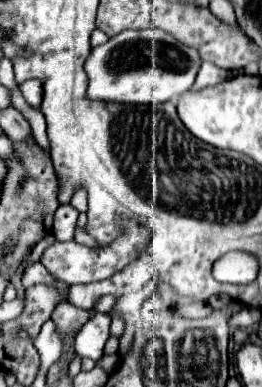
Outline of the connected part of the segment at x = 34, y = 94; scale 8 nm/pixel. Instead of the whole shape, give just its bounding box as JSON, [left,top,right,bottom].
[19,79,44,108]

